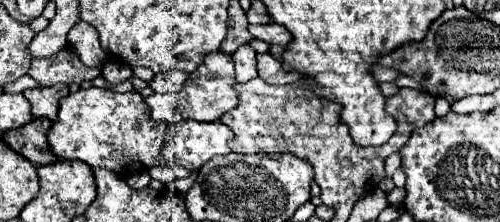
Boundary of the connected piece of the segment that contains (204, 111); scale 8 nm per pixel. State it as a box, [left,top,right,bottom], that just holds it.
[146,52,236,124]

